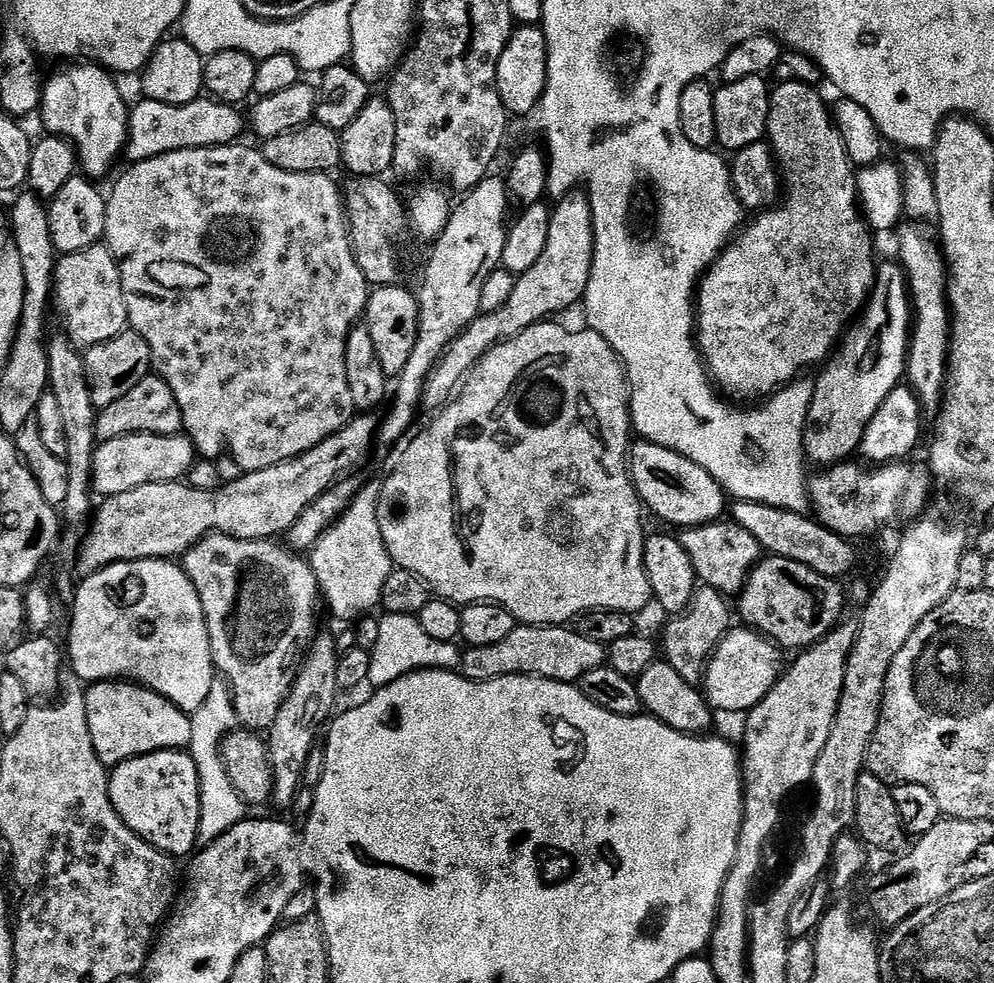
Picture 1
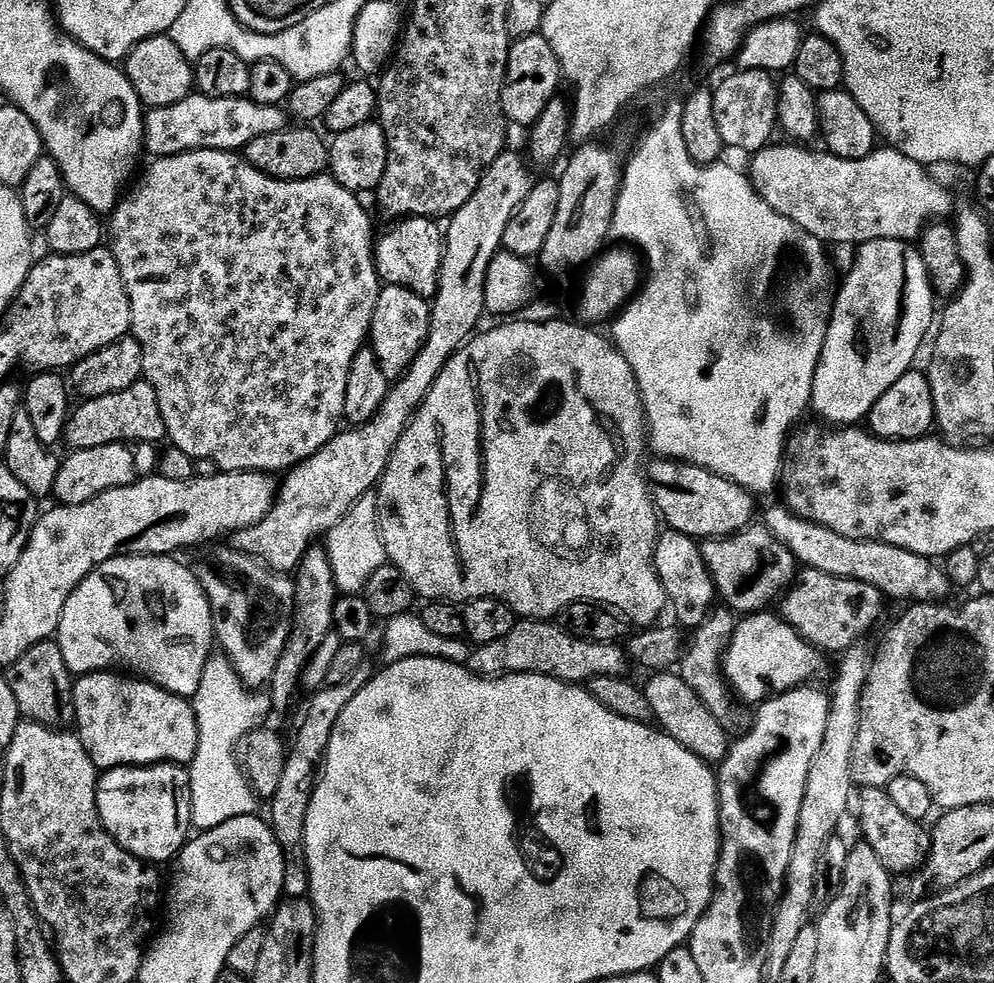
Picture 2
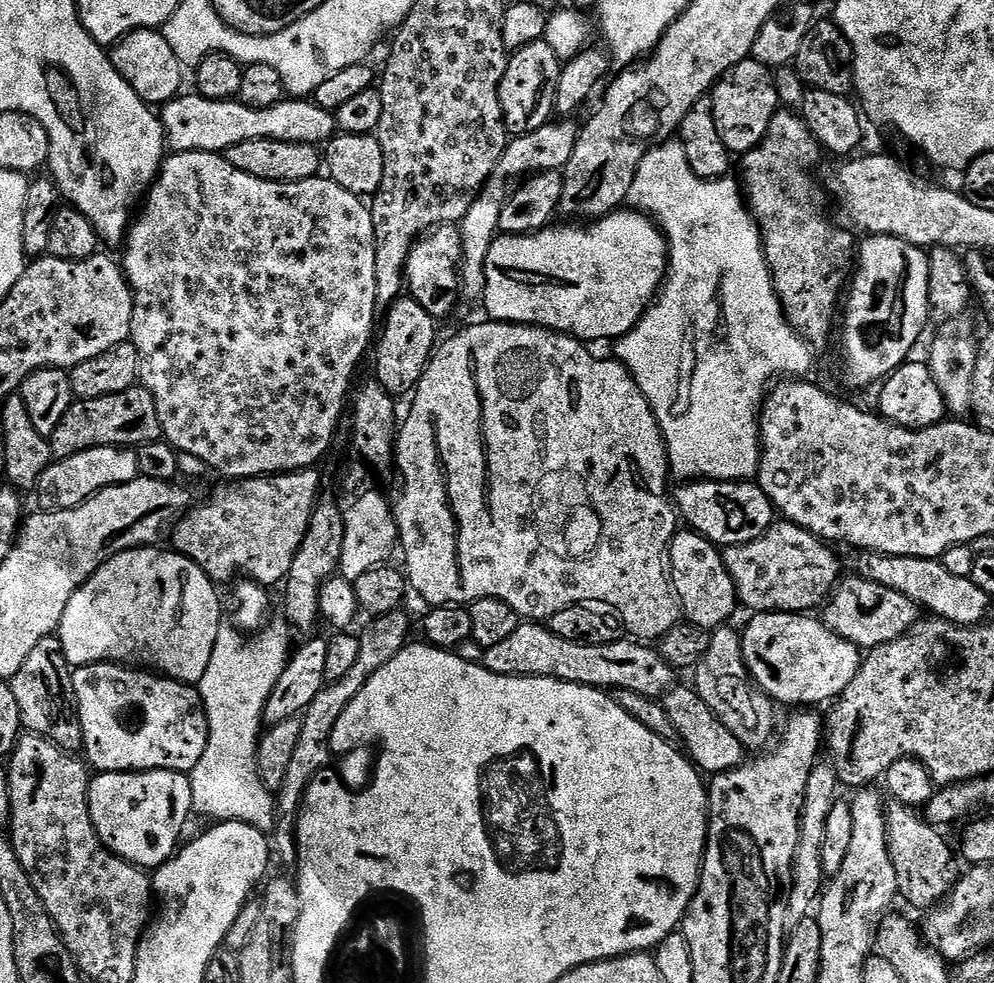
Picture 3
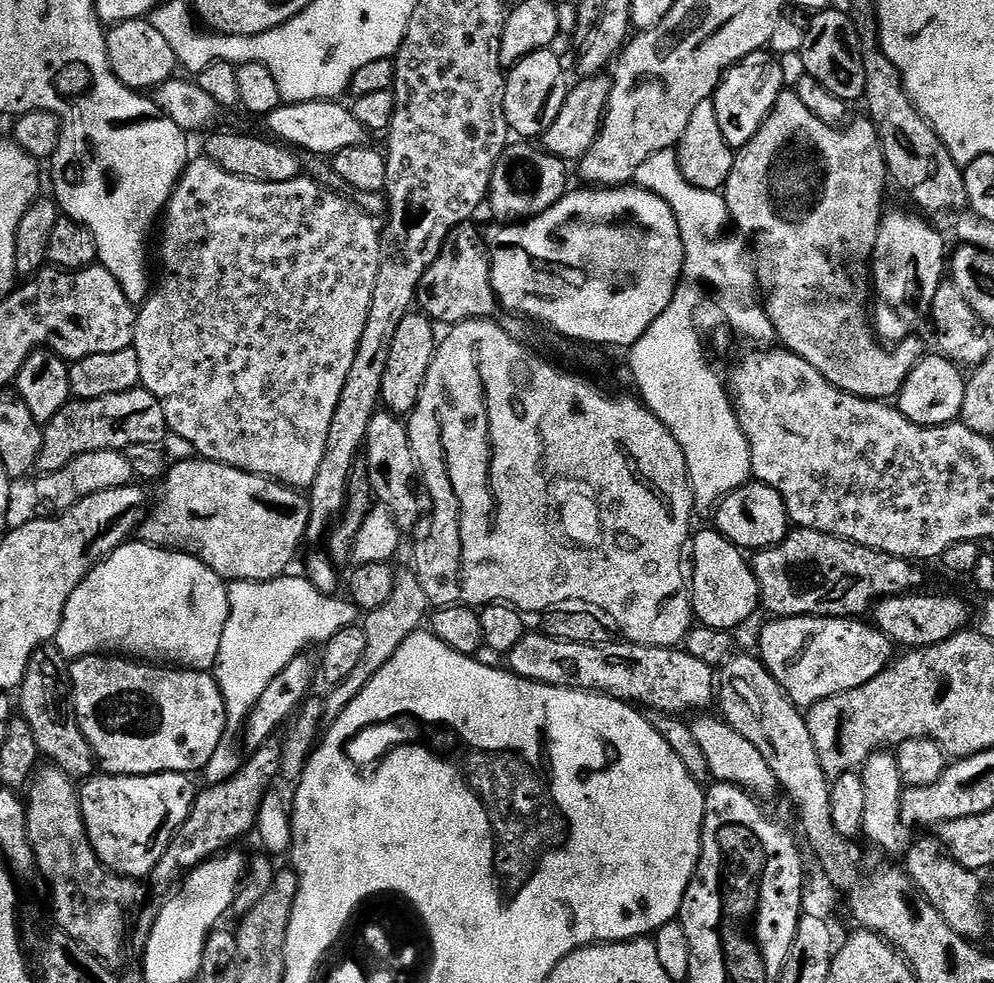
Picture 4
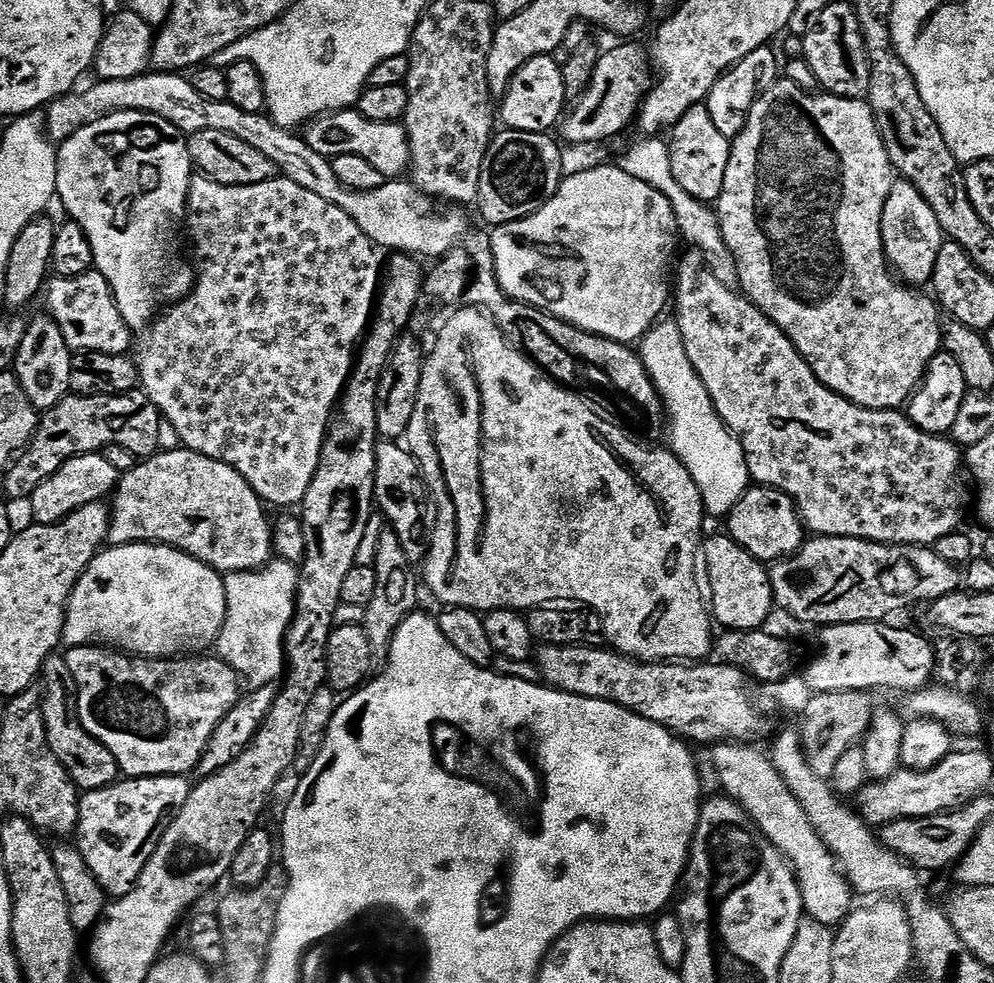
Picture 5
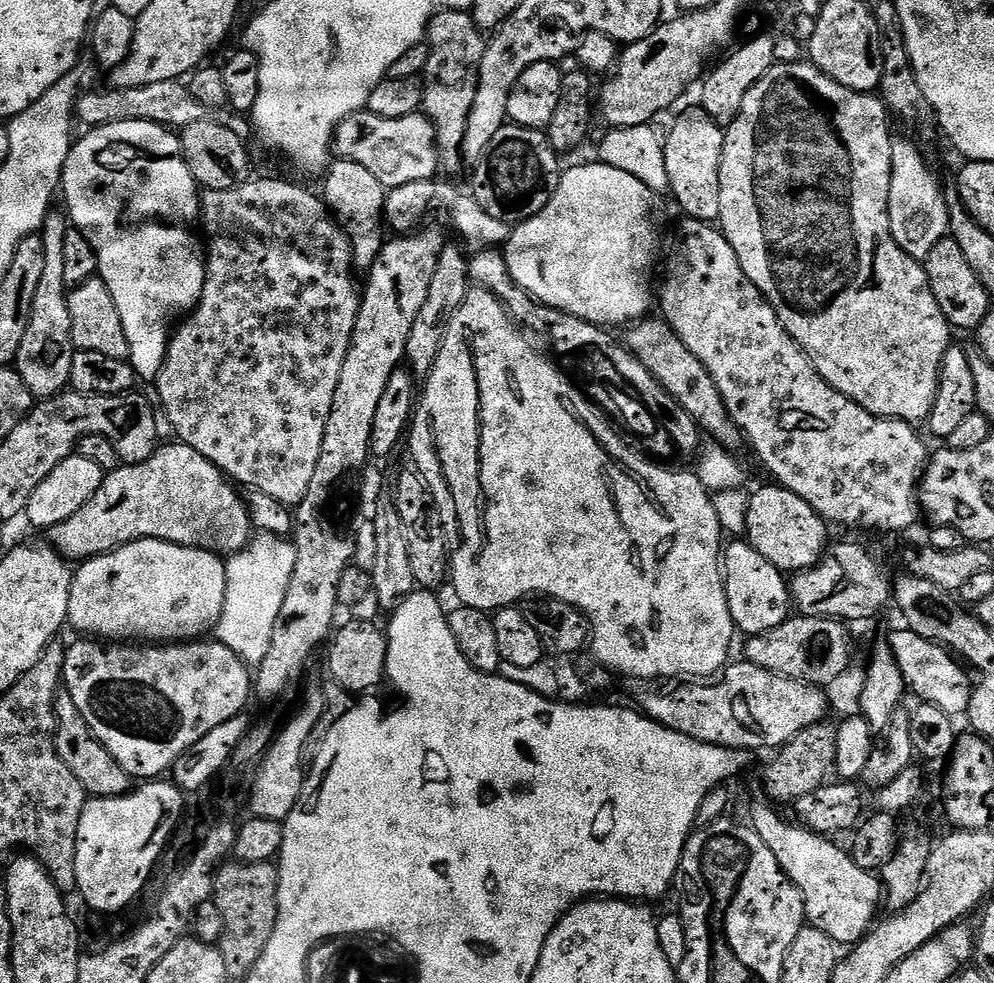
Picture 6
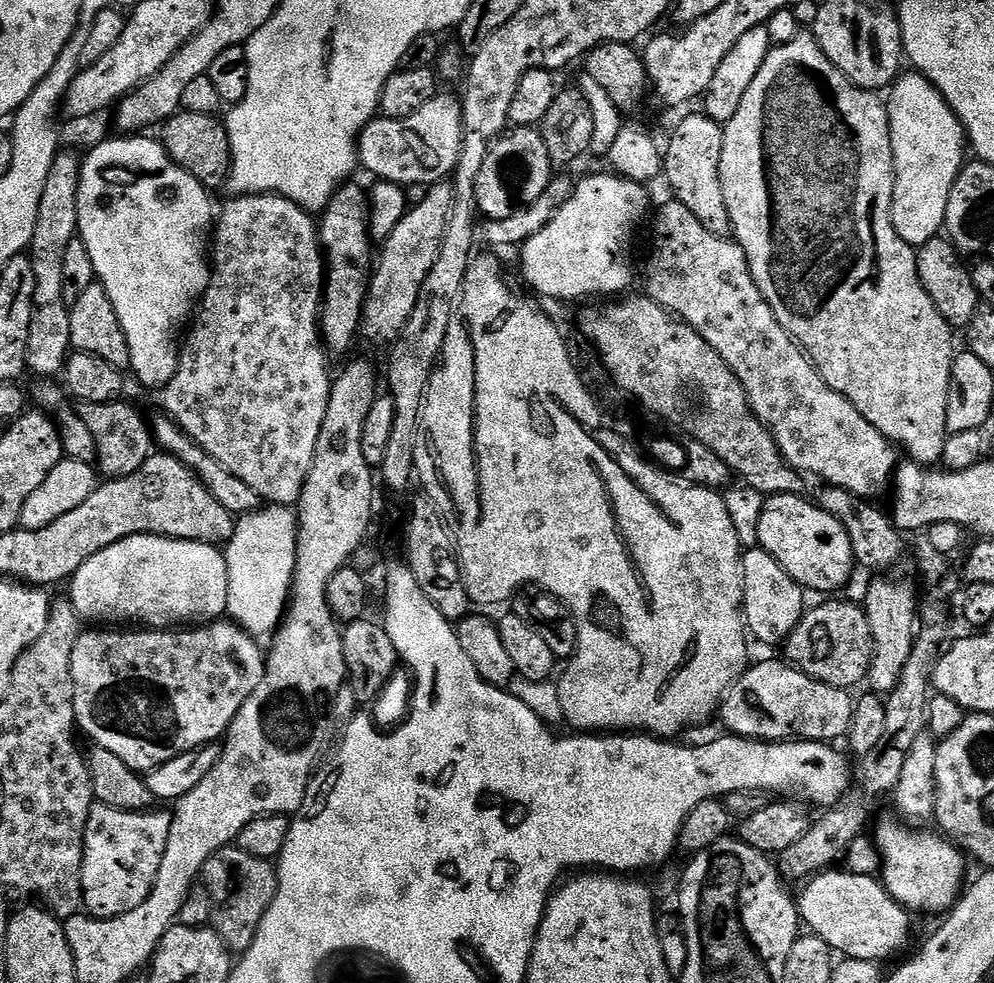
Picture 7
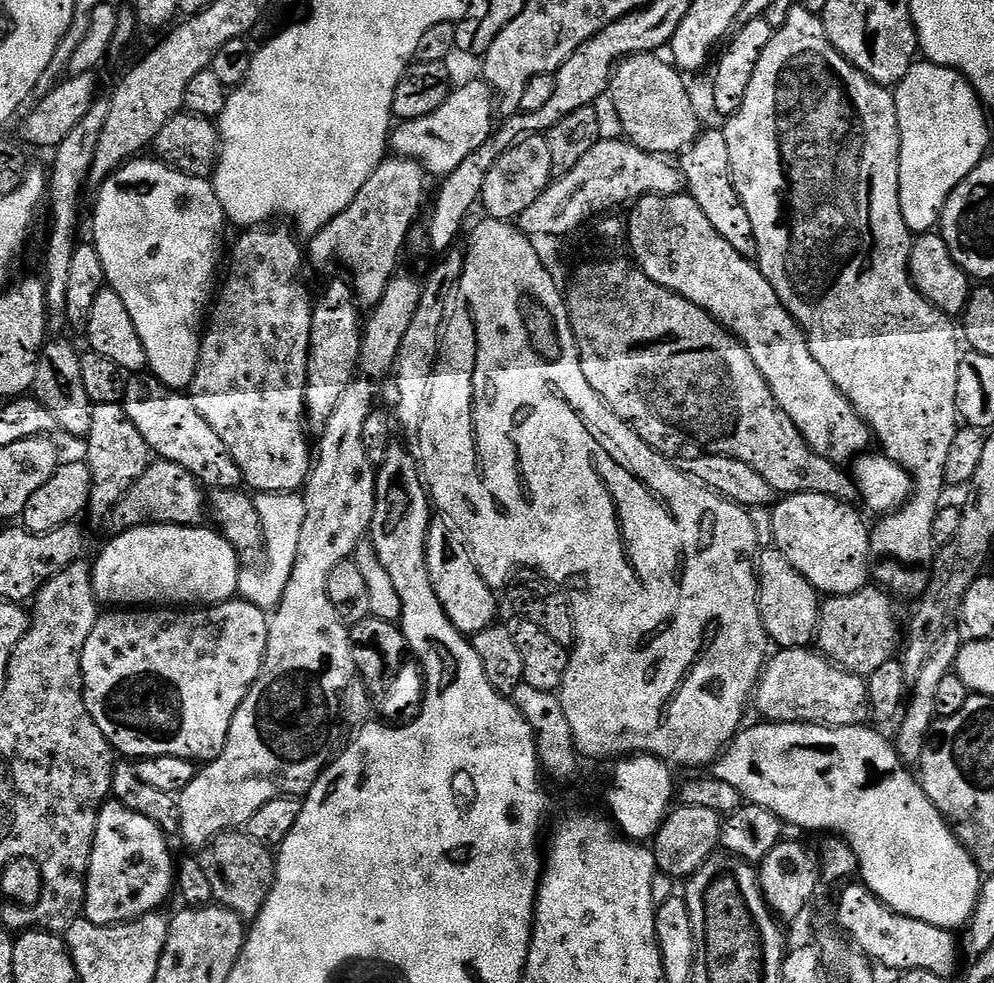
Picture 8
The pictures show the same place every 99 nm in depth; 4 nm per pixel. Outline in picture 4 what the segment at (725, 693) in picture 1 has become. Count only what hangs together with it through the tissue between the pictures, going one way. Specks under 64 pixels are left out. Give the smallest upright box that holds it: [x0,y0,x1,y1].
[758,616,886,710]

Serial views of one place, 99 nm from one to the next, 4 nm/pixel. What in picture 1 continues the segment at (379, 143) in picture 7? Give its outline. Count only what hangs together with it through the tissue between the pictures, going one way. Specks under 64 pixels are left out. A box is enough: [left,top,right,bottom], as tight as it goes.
[126,98,246,164]

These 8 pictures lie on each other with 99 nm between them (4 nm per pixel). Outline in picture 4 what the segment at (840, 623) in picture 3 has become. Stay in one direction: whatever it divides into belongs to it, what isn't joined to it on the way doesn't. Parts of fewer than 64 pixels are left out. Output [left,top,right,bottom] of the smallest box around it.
[871,594,968,650]

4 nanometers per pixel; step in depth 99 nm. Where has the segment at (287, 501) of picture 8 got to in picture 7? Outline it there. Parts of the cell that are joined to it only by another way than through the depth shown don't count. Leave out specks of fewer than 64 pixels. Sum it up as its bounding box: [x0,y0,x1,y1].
[224,505,299,636]

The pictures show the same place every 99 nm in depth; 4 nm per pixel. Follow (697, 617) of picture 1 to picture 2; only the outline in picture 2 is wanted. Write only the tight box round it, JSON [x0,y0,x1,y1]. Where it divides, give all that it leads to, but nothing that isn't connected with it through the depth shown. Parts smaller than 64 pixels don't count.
[678,606,750,734]

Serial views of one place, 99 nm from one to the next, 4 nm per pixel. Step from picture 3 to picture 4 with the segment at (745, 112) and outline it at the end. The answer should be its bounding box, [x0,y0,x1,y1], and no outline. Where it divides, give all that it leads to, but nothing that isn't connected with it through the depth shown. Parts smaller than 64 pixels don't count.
[711,50,785,149]

